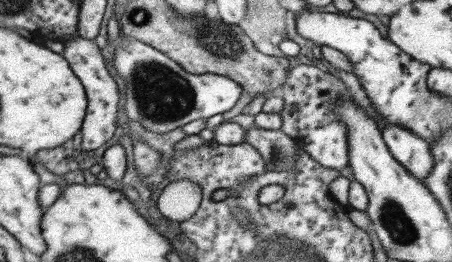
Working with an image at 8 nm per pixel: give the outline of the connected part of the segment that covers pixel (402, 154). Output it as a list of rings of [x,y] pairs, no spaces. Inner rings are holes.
[[[385,124],[381,137],[392,158],[402,164],[410,176],[421,182],[432,172],[432,155],[426,140],[396,124]]]

